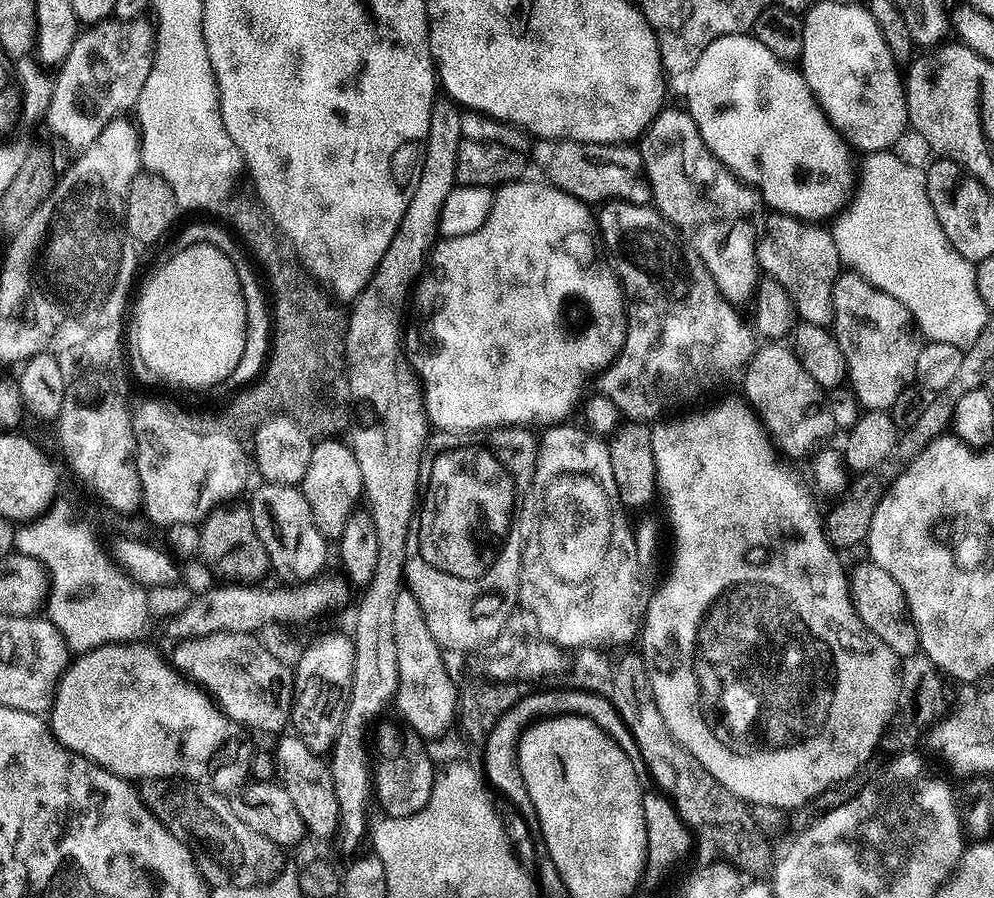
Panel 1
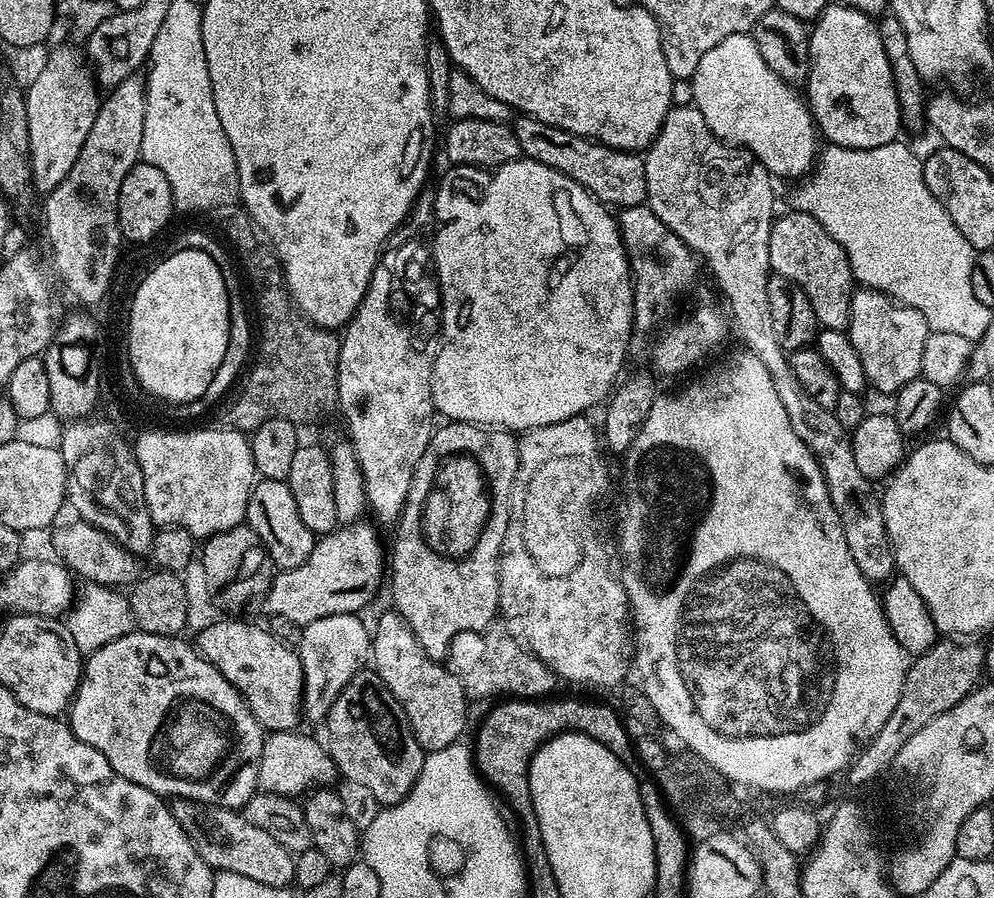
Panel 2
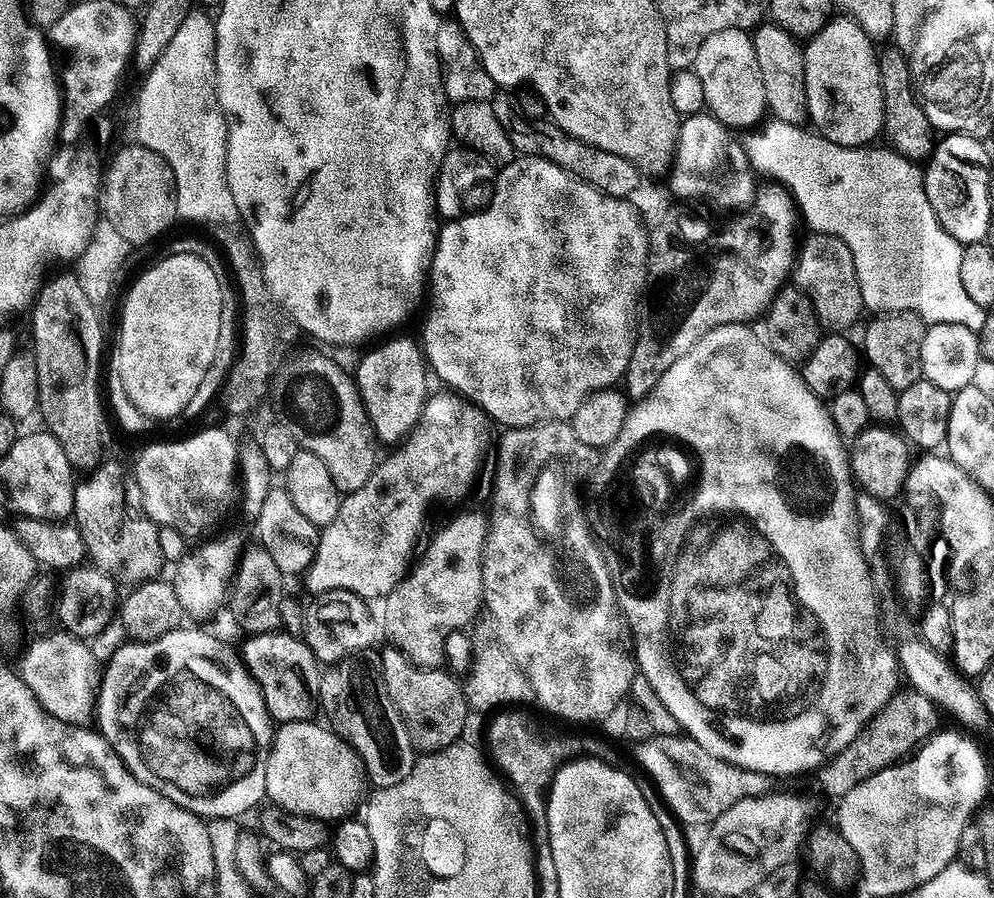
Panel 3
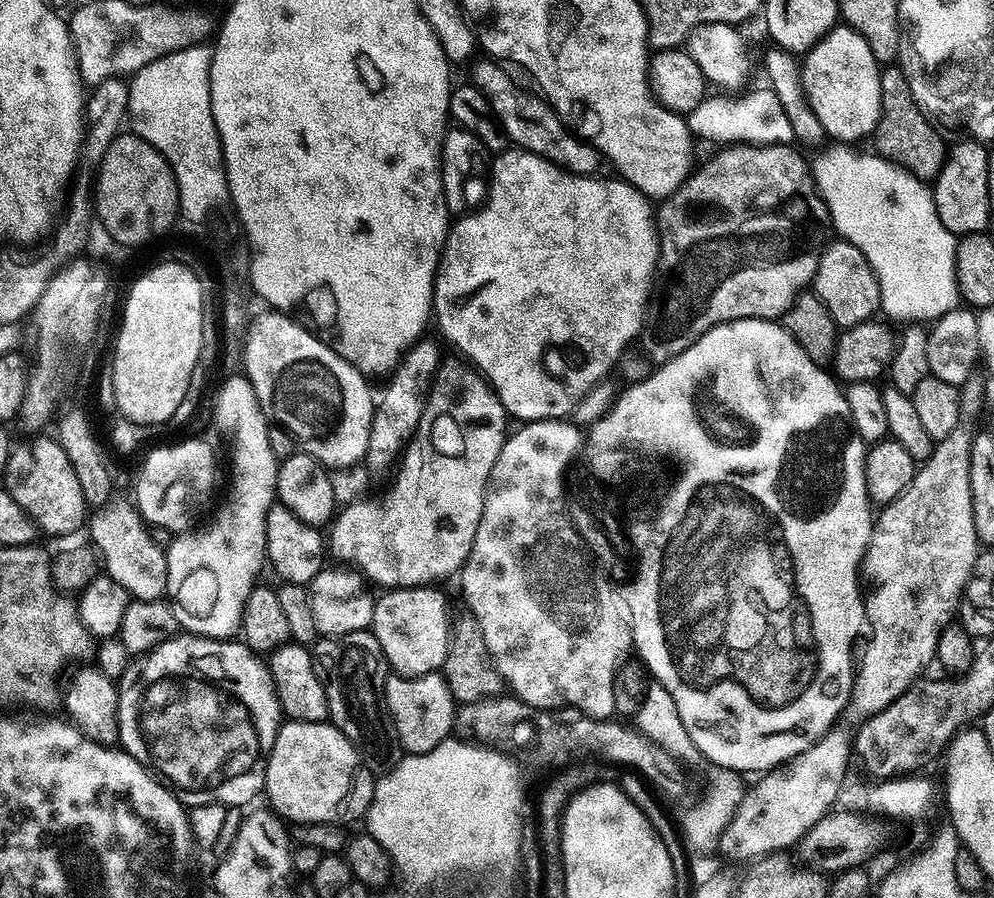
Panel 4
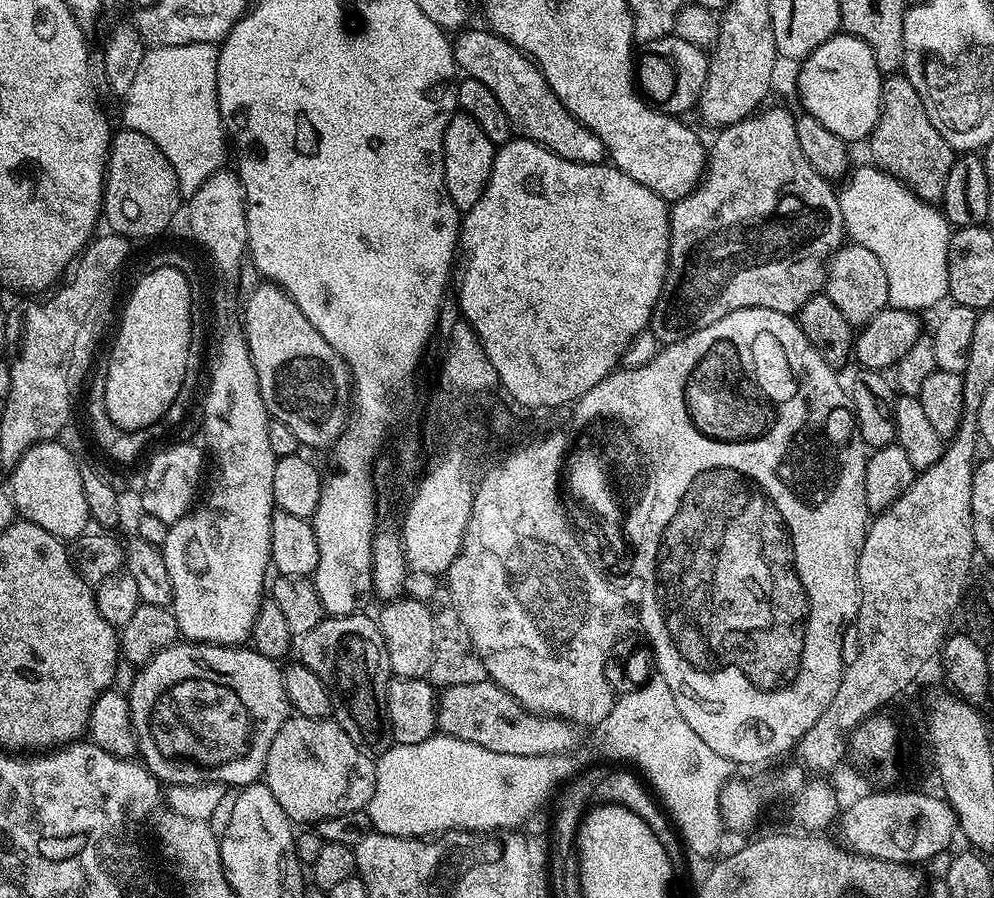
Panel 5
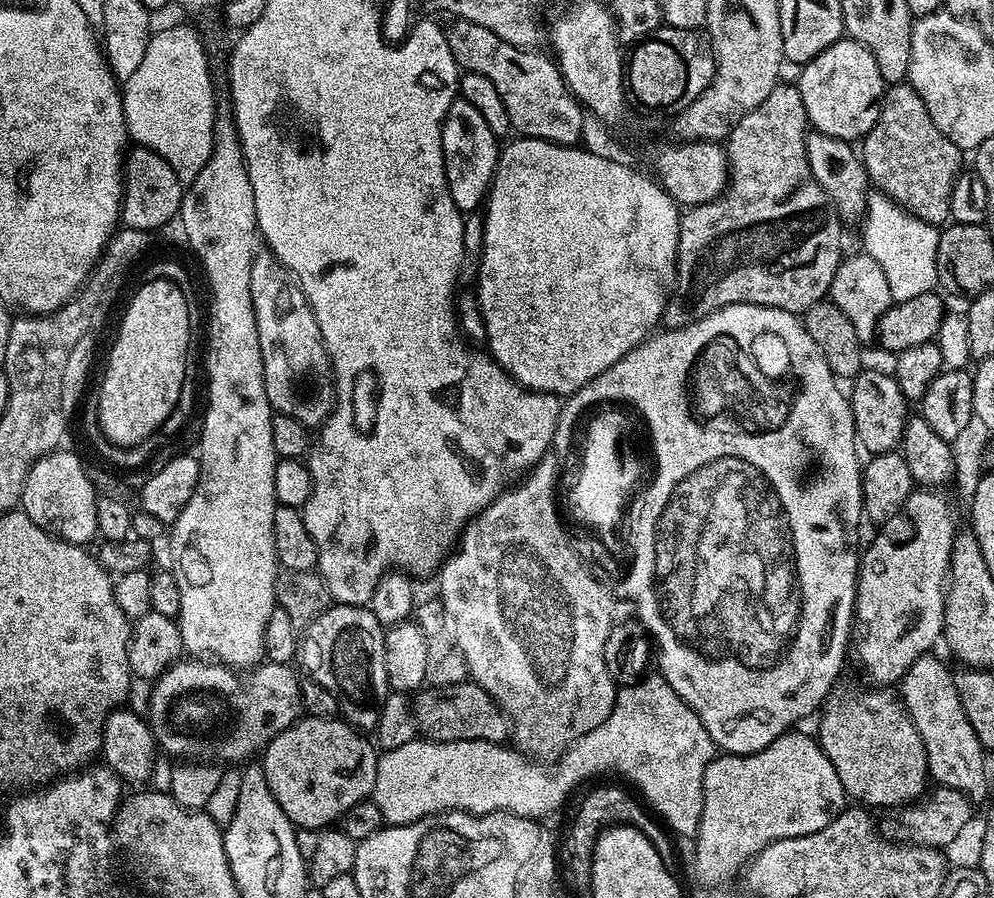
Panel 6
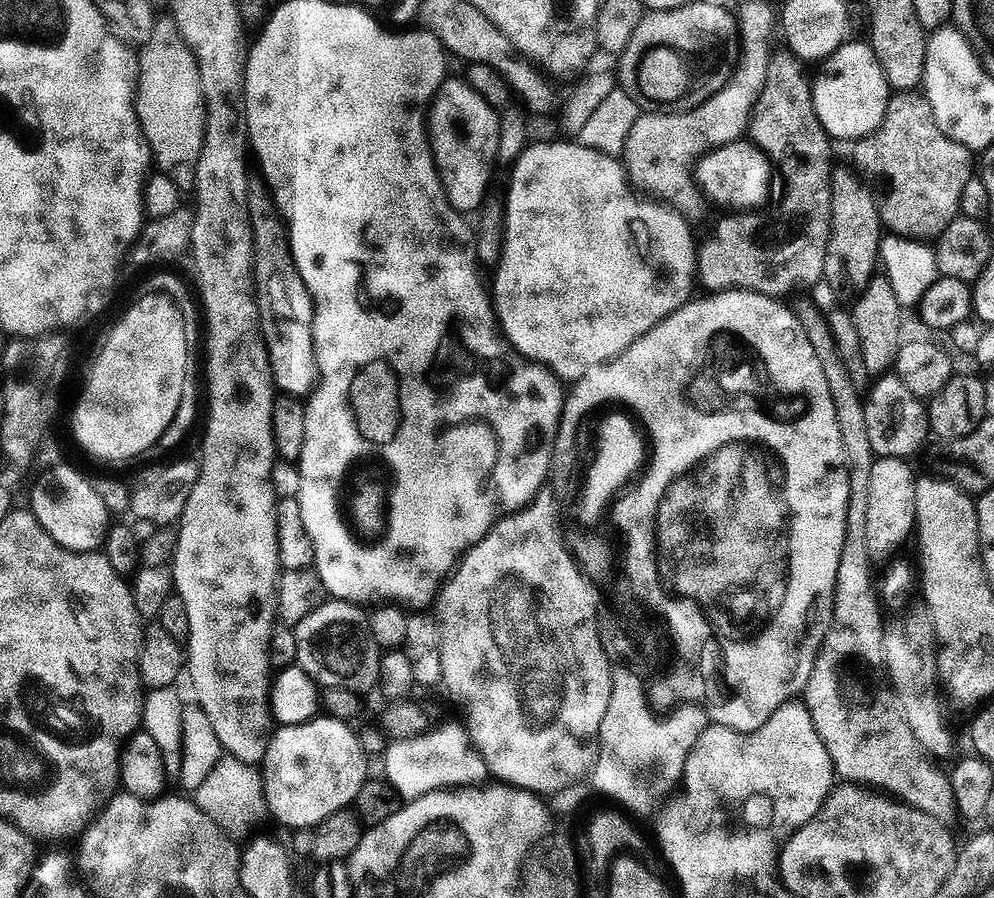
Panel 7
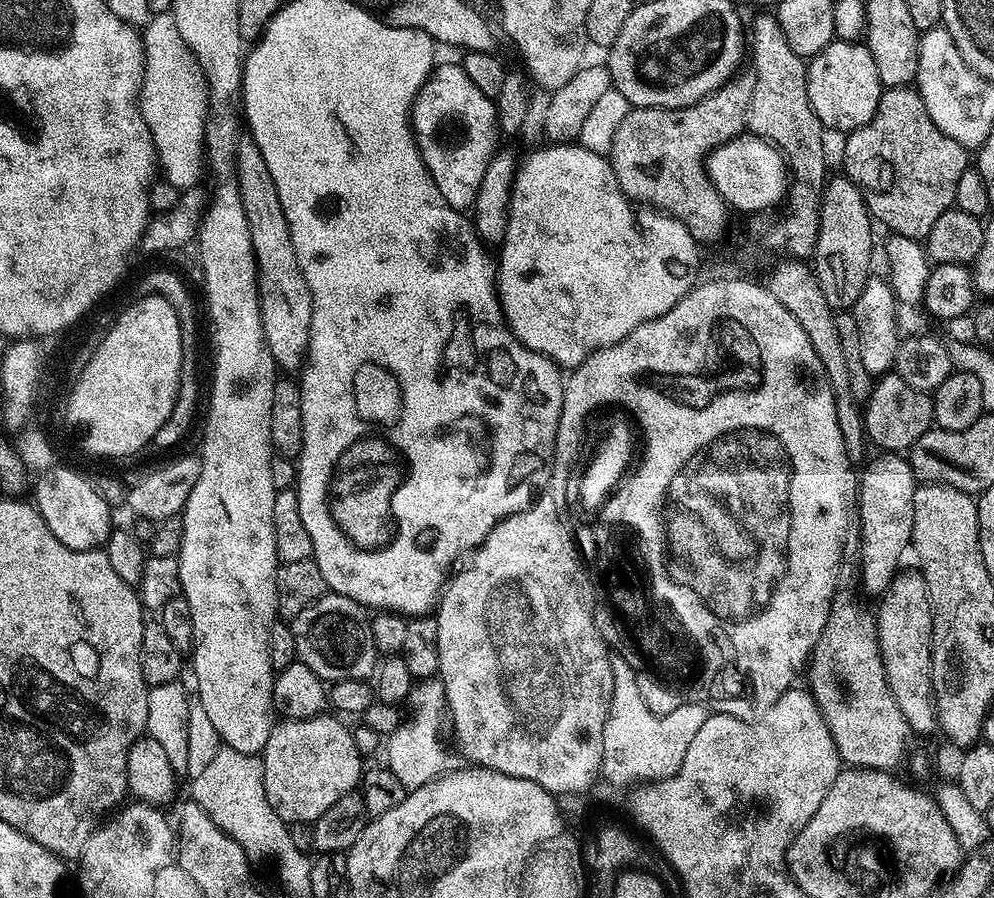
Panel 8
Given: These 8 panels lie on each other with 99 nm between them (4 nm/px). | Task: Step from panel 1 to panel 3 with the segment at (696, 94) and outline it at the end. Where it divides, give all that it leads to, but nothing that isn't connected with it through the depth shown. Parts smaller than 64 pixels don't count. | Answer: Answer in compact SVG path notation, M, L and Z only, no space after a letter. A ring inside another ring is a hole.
M745 29L718 30L718 34L706 38L698 50L694 70L698 78L702 78L707 111L717 116L727 128L752 130L765 119L764 112L769 111L766 86L762 82L762 70L754 54L752 37Z

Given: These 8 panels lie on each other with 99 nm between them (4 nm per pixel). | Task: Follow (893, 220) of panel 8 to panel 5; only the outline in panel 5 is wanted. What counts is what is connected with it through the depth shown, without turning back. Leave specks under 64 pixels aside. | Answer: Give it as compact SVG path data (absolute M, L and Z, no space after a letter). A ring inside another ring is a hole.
M888 74L881 79L880 117L867 144L872 151L871 163L875 167L888 172L895 180L900 180L927 204L943 201L954 150L948 145L946 138L942 138L938 130L934 130L934 122L930 122L922 106L922 98L918 98L918 90L910 86L907 76Z

